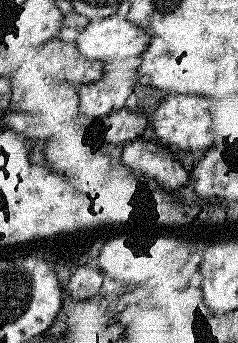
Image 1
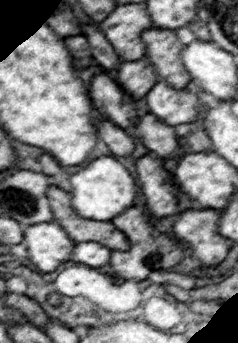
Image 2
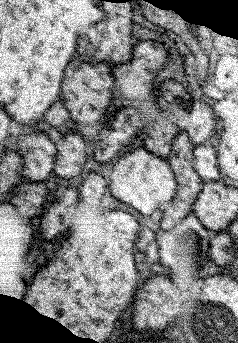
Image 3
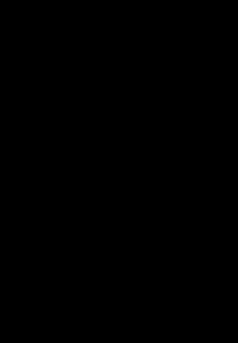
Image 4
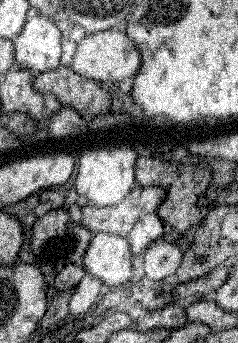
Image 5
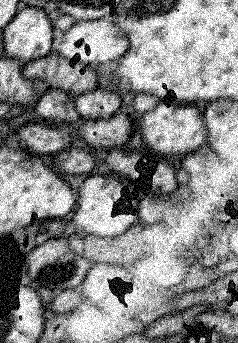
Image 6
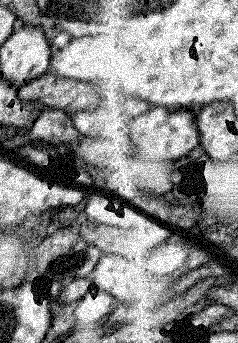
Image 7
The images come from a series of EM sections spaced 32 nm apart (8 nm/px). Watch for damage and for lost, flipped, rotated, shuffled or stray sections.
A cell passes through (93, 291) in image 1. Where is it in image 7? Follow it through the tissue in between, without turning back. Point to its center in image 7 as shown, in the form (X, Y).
(72, 292)

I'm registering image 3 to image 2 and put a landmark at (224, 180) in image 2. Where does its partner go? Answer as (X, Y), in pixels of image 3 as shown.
(80, 74)

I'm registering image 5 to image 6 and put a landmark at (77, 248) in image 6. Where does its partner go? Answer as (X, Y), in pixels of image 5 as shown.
(76, 220)

